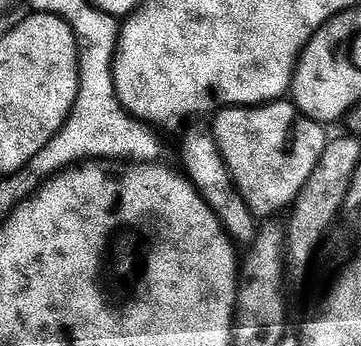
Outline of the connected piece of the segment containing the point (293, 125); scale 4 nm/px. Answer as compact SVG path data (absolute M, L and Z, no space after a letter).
M288 99L255 107L224 107L215 117L211 133L249 211L256 219L268 219L279 209L287 210L306 187L306 179L310 179L318 159L322 159L322 151L330 140L324 130L327 128L305 117Z

